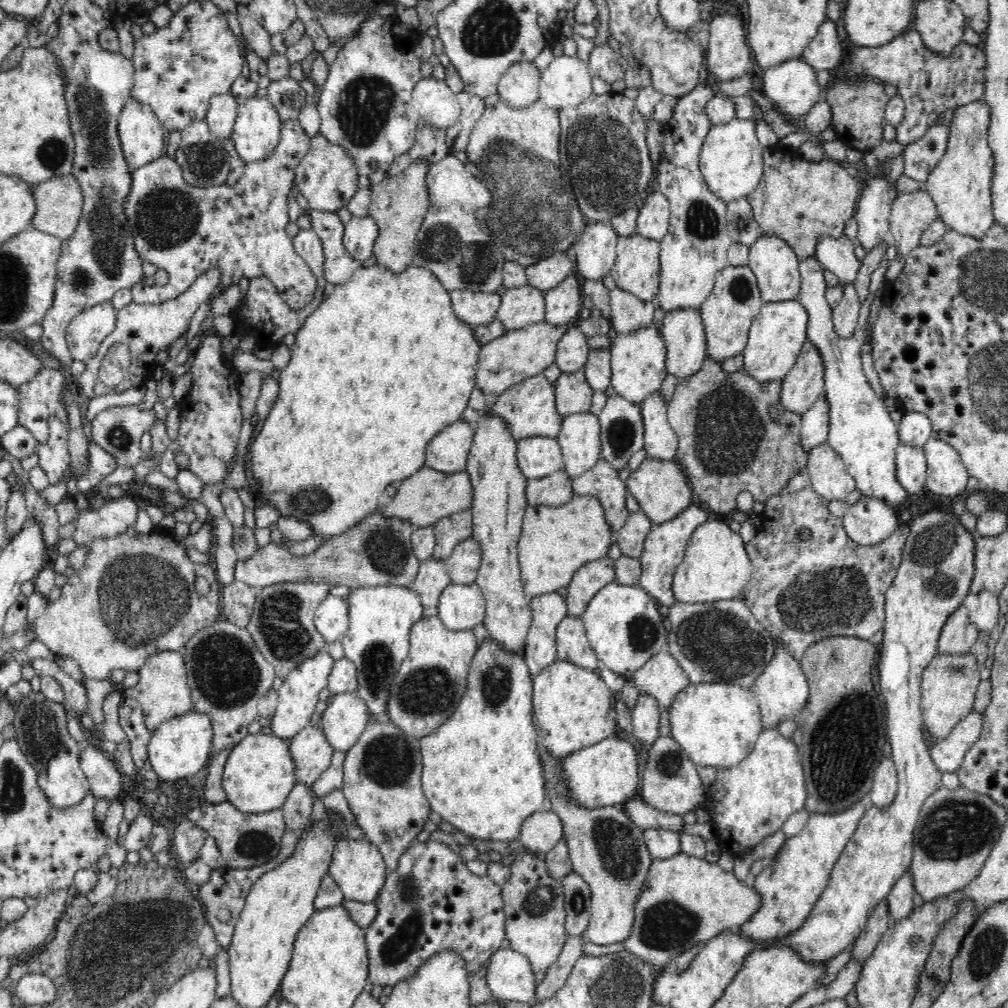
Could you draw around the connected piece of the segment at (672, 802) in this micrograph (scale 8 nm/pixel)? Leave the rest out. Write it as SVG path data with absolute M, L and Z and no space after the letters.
M659 736L658 740L652 743L642 774L642 801L658 811L680 816L705 805L708 788L702 785L696 767L678 742Z

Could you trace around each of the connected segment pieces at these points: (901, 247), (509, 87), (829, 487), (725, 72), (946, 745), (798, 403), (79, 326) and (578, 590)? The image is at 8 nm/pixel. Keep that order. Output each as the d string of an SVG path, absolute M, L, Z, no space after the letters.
M924 187L896 195L891 202L889 227L897 254L905 257L920 246L920 237L936 218L939 214L935 202Z
M534 62L515 63L501 76L498 84L500 100L512 108L524 108L540 100L541 73Z
M827 442L809 450L806 473L813 489L827 501L846 501L848 495L856 490L854 477L846 470L841 456Z
M717 16L707 28L710 38L704 67L709 79L722 83L751 73L751 50L742 21L734 16Z
M972 711L967 714L947 734L948 738L938 740L930 748L930 757L940 773L957 773L964 756L974 743L978 742L982 730L982 713Z
M807 341L794 366L781 380L780 403L794 414L803 415L823 394L824 367L818 349Z
M110 301L75 315L65 333L73 360L87 363L97 352L104 338L114 332L116 315Z
M602 557L581 566L567 586L567 615L581 617L591 598L603 587L615 581L614 561Z

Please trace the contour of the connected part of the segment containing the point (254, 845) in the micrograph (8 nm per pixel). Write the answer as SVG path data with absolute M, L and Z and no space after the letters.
M227 801L217 804L204 803L200 808L189 810L185 819L194 822L214 837L227 869L247 869L272 860L280 852L283 844L281 840L286 830L285 816L281 809L261 814L246 814L234 809Z

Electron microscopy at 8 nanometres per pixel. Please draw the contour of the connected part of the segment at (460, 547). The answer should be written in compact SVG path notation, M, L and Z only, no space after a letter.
M468 538L453 548L452 554L442 560L452 584L470 585L477 579L481 565L481 548L473 538Z

